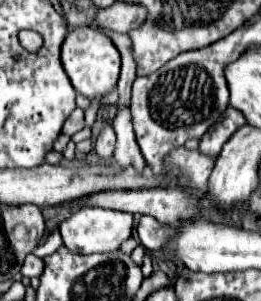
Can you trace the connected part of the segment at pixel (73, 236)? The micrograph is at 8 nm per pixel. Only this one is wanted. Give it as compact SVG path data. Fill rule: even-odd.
M80 206L78 212L74 212L68 220L64 220L60 224L60 234L64 238L64 244L72 250L72 252L80 252L80 254L94 254L94 252L112 252L116 248L120 248L120 244L124 240L128 240L132 236L134 230L134 216L128 212L116 212L116 210L108 210L108 208L100 208L100 206Z

